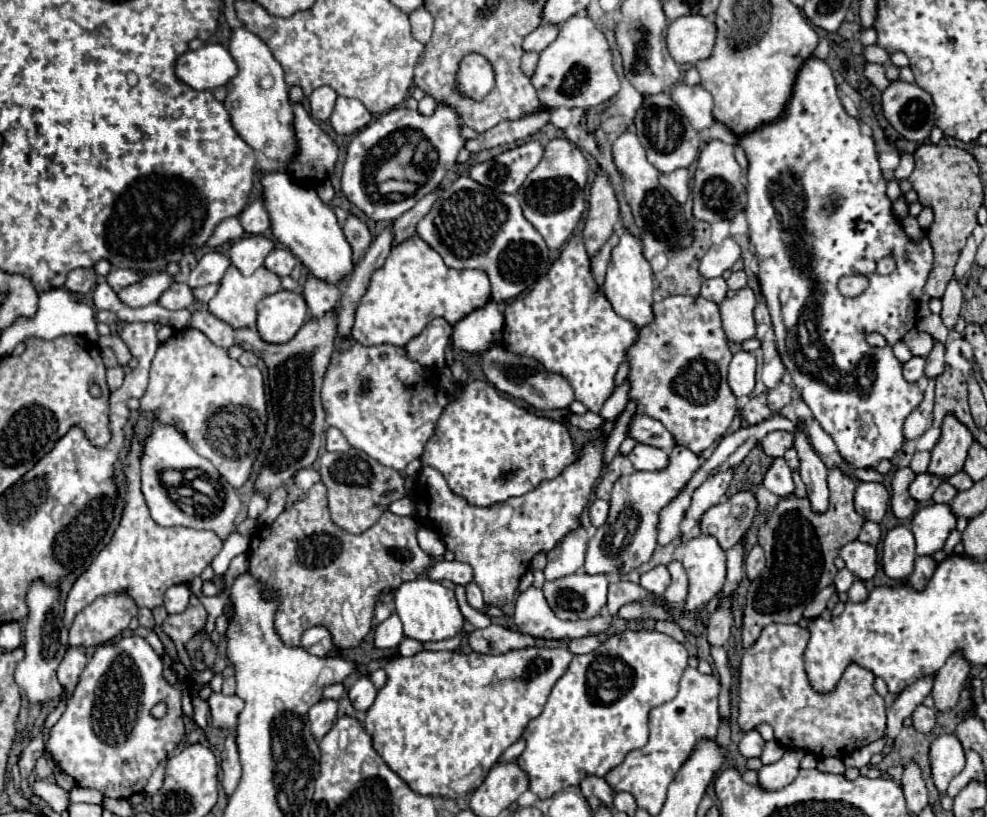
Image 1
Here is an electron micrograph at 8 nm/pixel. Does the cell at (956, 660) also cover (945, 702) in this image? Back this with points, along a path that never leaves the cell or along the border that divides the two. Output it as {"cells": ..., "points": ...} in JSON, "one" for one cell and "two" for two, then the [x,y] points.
{"cells":"one","points":[[956,669]]}

